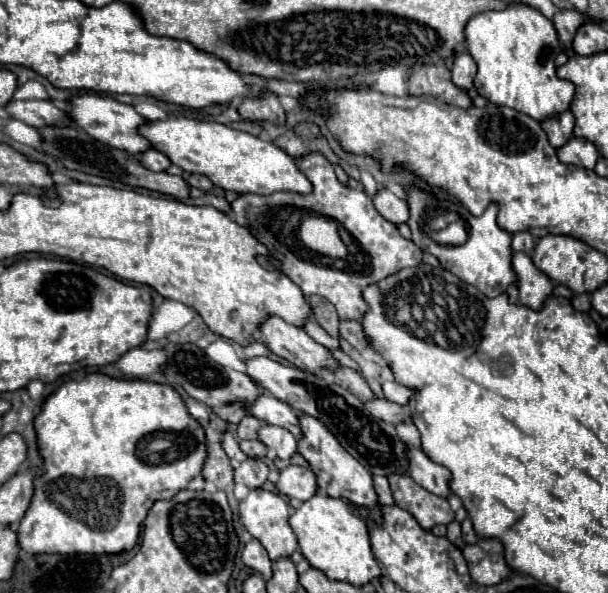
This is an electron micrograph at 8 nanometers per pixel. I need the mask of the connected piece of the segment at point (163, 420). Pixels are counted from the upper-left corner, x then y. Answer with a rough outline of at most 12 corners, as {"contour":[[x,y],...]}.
{"contour":[[89,373],[33,425],[29,555],[131,551],[201,473],[169,385]]}

